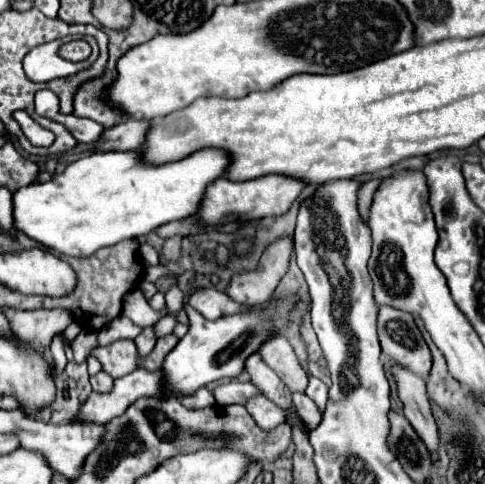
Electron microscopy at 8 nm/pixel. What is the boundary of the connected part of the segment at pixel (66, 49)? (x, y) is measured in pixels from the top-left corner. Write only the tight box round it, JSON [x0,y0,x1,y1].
[58,39,91,60]

